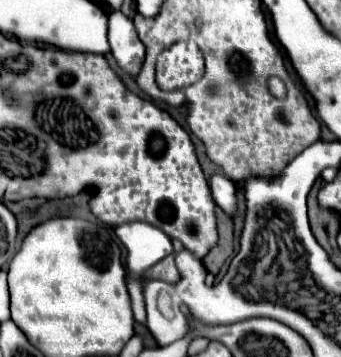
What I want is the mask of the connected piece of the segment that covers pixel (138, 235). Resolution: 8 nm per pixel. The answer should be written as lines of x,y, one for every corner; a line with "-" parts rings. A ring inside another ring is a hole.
132,221
116,227
116,235
128,249
126,265
132,275
142,275
148,267
174,251
170,237
144,221

